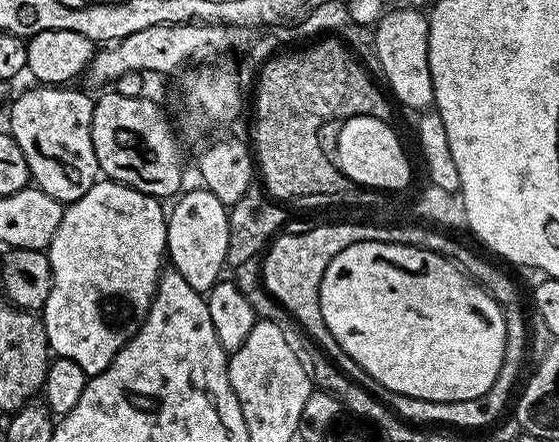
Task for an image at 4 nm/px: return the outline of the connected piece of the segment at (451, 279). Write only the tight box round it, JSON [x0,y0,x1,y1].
[322,241,508,401]

